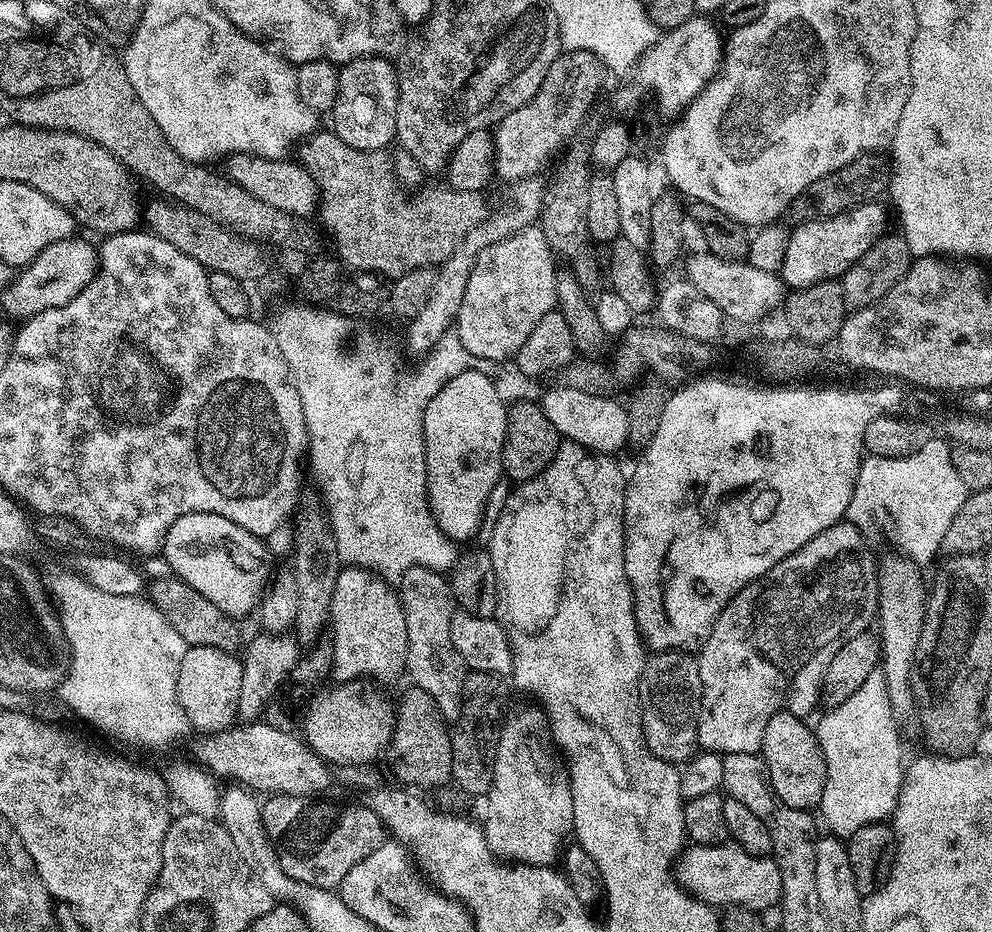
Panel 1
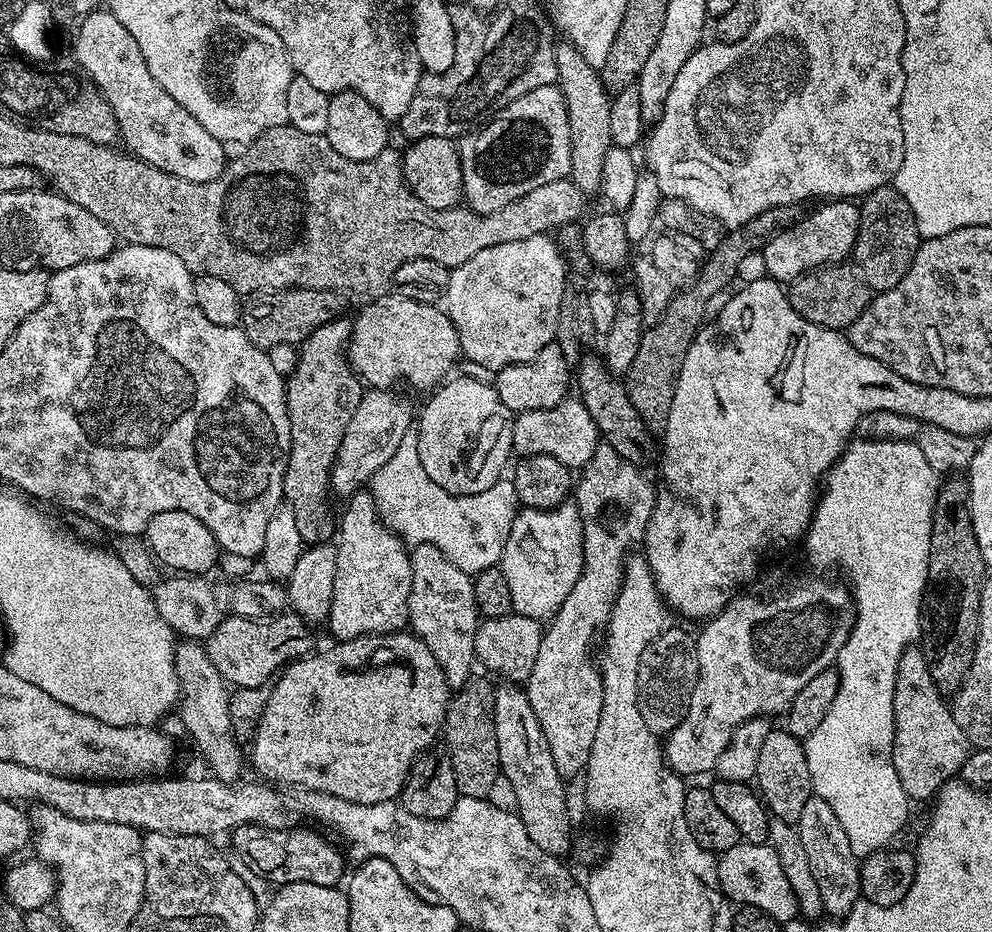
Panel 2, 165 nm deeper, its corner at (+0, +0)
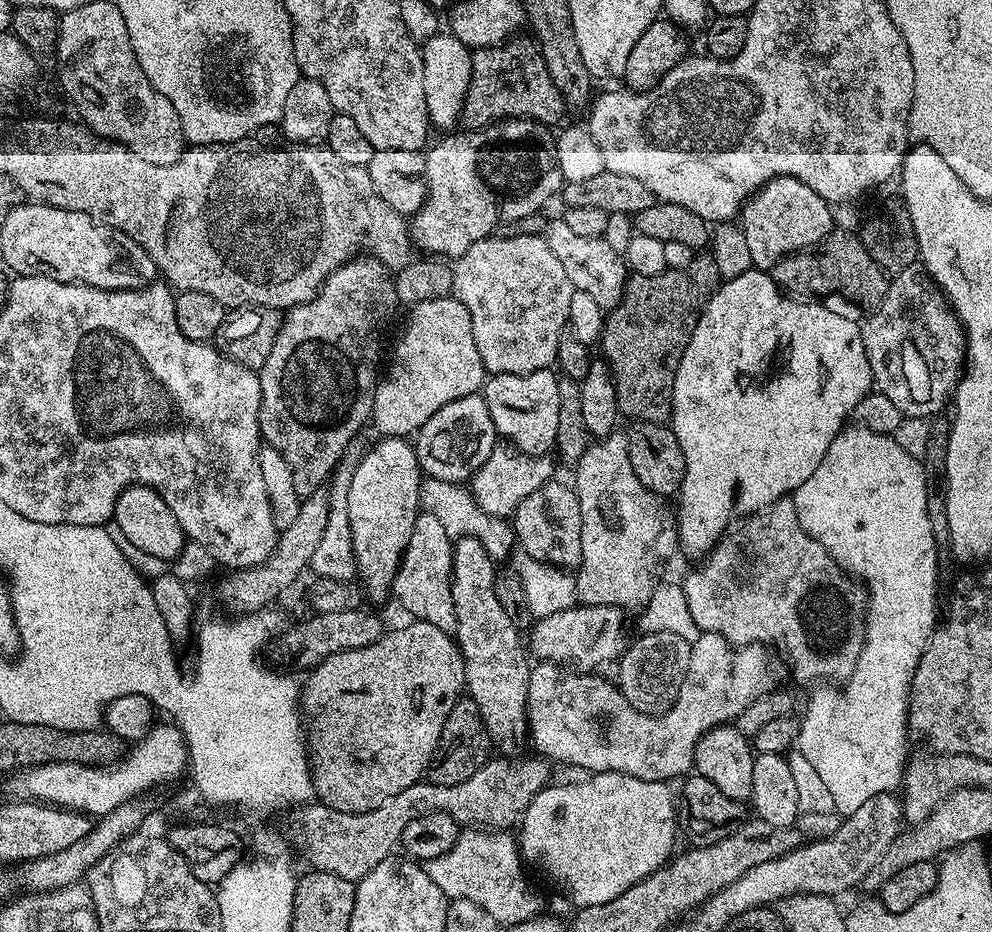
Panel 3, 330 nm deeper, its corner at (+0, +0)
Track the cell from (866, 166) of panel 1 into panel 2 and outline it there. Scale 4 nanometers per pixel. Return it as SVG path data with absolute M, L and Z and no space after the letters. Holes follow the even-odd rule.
M800 204L774 206L758 214L758 218L750 218L750 222L733 227L725 235L724 241L699 265L696 281L689 288L675 293L660 321L645 327L644 337L638 346L638 355L634 357L634 362L626 374L626 387L630 394L630 402L634 402L634 410L638 410L649 432L663 433L666 422L670 418L670 402L674 402L678 374L682 370L682 362L690 350L692 340L709 315L708 303L731 280L737 279L738 262L742 262L746 254L761 251L768 241L782 234L782 230L800 221L802 218L800 210L802 210Z

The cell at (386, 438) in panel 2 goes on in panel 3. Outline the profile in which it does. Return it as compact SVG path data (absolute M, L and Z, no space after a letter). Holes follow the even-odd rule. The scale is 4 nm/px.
M313 494L301 503L298 518L290 526L279 533L276 549L266 562L253 568L241 568L227 573L228 577L220 584L220 600L229 608L232 614L247 614L259 612L273 602L275 596L280 596L303 572L311 565L314 549L322 538L322 530L326 528L328 517L328 497L324 494Z

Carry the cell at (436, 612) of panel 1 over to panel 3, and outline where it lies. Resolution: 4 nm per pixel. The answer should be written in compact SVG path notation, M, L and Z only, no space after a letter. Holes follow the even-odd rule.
M421 511L414 522L414 534L404 551L396 571L391 595L409 612L412 620L430 622L445 630L455 629L454 594L452 593L453 537L446 534L446 526L434 514Z

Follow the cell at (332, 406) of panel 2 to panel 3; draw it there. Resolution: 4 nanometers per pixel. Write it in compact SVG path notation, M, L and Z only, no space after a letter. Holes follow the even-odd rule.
M356 256L339 267L324 280L323 286L312 300L308 300L298 307L289 309L281 319L278 337L274 340L270 354L266 362L258 370L260 377L260 435L267 447L278 450L282 458L286 458L286 466L290 466L290 475L294 482L294 490L302 498L307 498L319 493L329 483L336 465L341 461L344 450L348 443L360 432L360 427L369 423L372 407L378 403L376 399L376 385L378 383L378 372L376 376L376 363L380 360L380 346L382 344L382 330L391 318L395 308L399 307L395 281L391 278L389 271L373 256Z

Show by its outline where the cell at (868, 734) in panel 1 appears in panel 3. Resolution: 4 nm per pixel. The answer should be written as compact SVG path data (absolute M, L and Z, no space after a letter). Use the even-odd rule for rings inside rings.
M845 426L840 433L830 442L830 450L826 450L826 458L818 462L814 474L802 482L795 492L791 493L790 499L794 502L794 514L798 514L798 522L814 542L821 544L829 552L834 560L844 568L849 576L860 581L864 585L869 597L868 615L866 617L866 627L864 629L864 645L862 652L858 654L858 662L850 674L850 678L843 681L844 693L840 693L836 686L816 686L811 689L812 697L808 700L808 705L804 708L804 716L800 720L800 739L798 741L798 751L806 754L808 761L818 770L818 775L822 777L822 782L826 785L826 790L830 790L834 797L834 806L837 813L847 814L858 810L858 806L870 802L883 792L895 793L901 787L904 769L906 767L906 755L904 750L910 741L910 729L908 727L908 695L912 689L912 679L916 673L918 662L926 650L928 640L931 638L938 623L936 616L936 551L938 545L936 535L930 522L930 514L926 511L930 503L928 496L929 477L924 471L924 465L917 457L906 454L902 446L898 446L895 435L883 436L874 434L874 430L866 430L859 426Z

